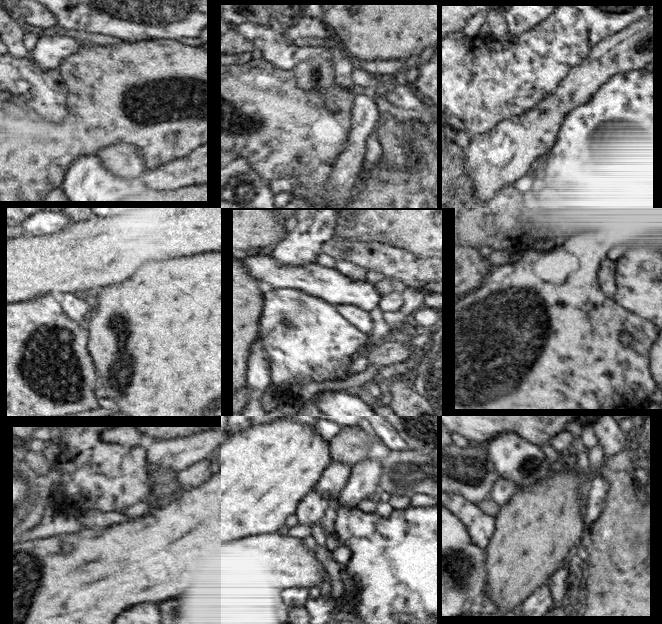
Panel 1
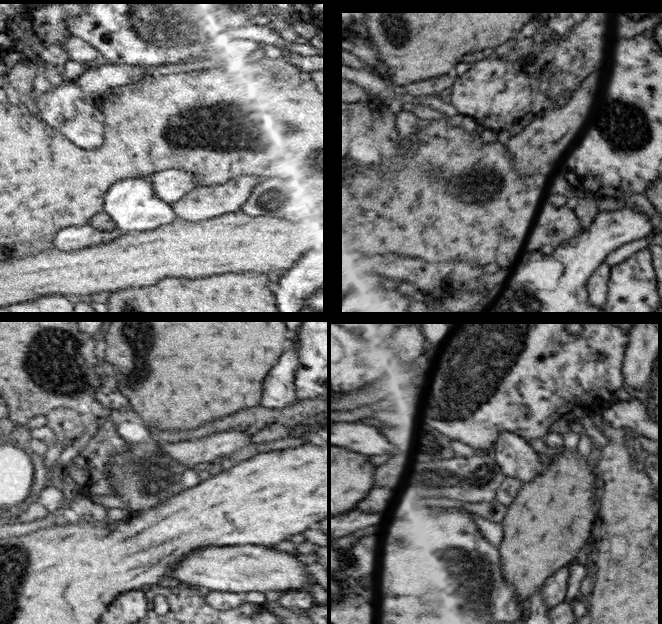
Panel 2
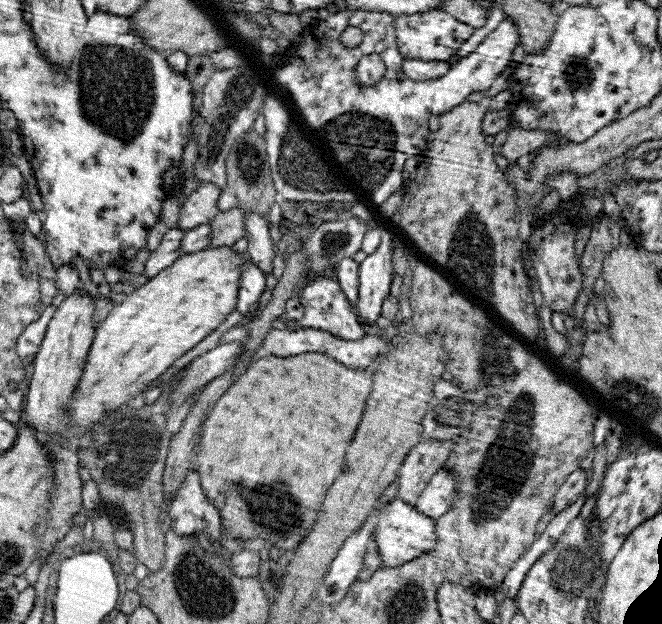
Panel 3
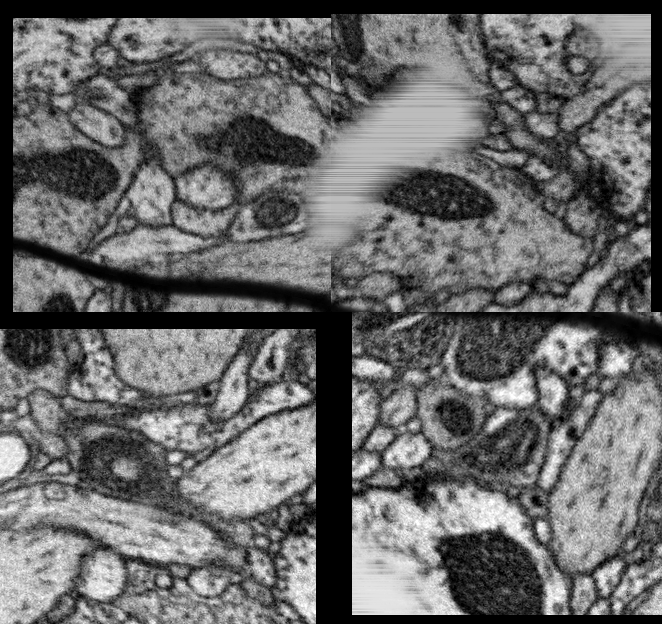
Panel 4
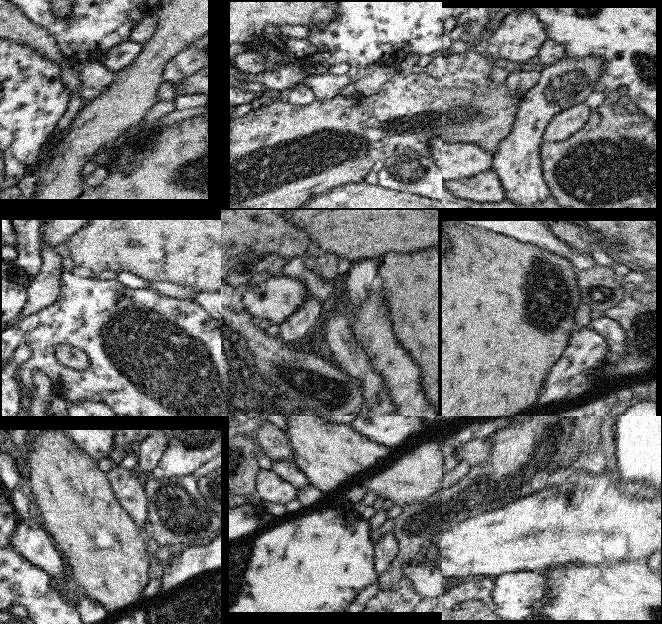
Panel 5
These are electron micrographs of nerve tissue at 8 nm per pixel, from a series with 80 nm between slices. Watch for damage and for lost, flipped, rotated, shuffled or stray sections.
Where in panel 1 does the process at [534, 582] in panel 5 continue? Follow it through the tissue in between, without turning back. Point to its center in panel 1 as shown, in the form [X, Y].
[144, 617]

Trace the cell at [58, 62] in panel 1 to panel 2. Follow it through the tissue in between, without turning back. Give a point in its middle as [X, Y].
[96, 81]

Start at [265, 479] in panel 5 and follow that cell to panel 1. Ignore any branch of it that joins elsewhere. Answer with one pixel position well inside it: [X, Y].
[367, 477]

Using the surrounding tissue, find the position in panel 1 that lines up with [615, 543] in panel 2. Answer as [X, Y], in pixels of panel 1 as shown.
[606, 552]

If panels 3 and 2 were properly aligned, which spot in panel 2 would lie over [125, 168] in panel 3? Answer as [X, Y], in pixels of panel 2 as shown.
[395, 562]

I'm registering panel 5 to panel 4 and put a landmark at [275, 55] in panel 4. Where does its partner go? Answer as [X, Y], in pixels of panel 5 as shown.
[421, 50]

